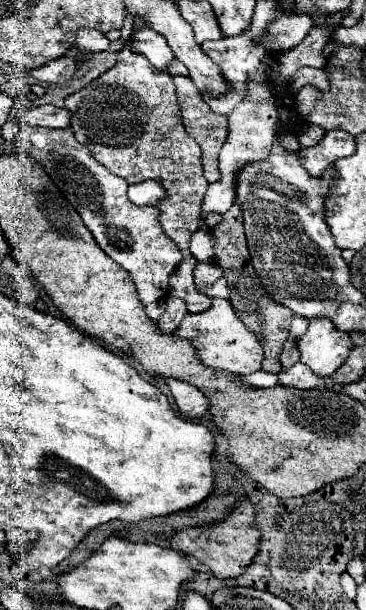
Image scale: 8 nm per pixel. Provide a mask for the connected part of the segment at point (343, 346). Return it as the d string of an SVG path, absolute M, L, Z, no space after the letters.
M315 317L309 321L307 333L297 341L301 363L305 363L315 375L333 375L345 355L349 355L349 333L341 333L333 327L331 319Z

